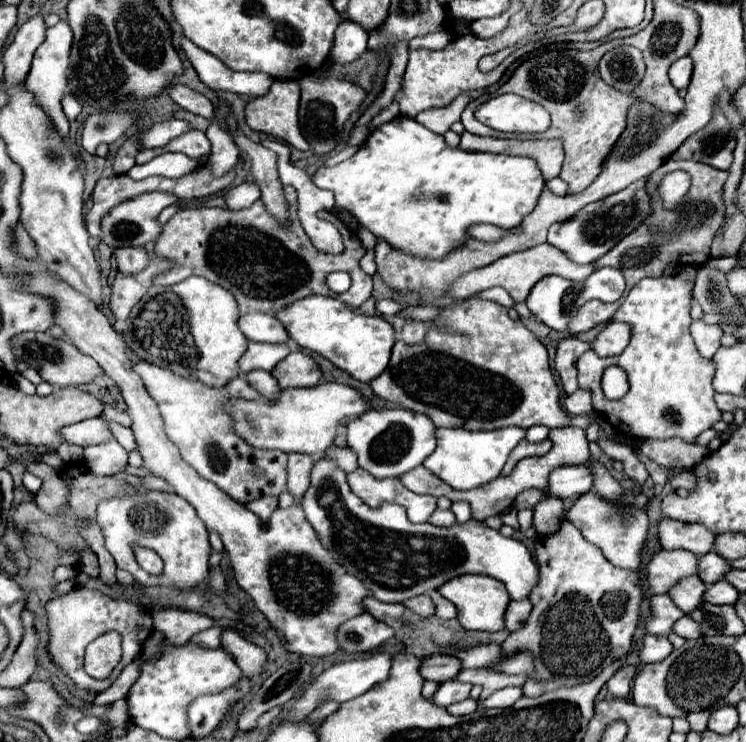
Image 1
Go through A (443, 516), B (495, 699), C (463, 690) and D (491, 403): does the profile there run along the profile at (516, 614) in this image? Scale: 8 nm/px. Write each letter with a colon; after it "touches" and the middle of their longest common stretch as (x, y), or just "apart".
A: apart
B: apart
C: apart
D: apart

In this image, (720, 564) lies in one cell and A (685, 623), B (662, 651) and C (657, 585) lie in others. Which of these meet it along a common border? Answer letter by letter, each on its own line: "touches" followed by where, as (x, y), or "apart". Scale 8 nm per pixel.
A: apart
B: apart
C: touches (698, 564)

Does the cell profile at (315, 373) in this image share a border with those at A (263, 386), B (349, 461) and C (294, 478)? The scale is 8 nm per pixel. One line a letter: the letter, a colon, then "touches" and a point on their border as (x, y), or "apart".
A: touches (276, 379)
B: apart
C: apart

